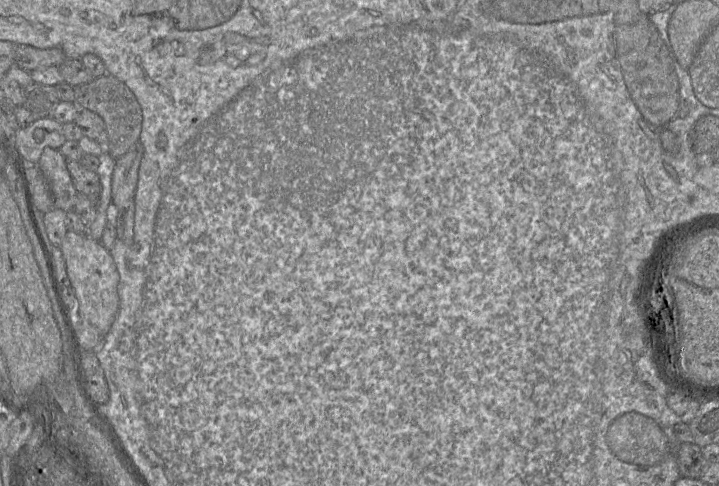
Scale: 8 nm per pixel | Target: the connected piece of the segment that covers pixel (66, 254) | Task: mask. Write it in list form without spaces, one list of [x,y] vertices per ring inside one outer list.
[[[67,231],[60,245],[66,271],[78,301],[79,317],[105,336],[119,309],[119,273],[108,249],[87,234]]]

